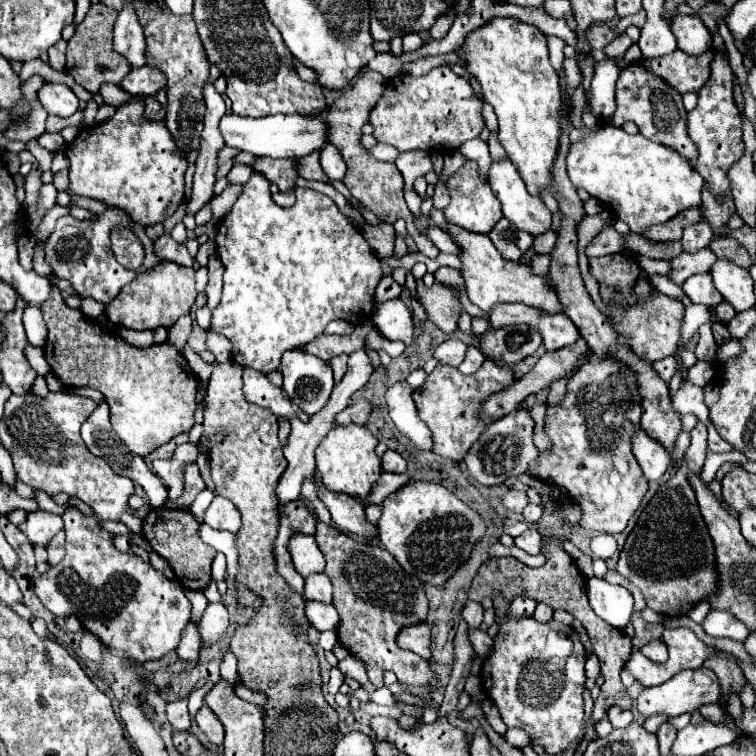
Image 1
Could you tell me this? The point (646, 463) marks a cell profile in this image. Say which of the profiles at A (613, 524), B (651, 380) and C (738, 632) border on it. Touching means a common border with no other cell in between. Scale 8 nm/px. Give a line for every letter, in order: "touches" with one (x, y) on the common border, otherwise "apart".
A: touches (636, 458)
B: touches (656, 441)
C: apart

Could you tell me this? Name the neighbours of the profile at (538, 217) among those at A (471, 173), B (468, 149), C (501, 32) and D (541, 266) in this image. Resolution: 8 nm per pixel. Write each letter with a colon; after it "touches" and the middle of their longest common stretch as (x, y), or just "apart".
A: touches (495, 195)
B: touches (488, 168)
C: touches (521, 176)
D: apart

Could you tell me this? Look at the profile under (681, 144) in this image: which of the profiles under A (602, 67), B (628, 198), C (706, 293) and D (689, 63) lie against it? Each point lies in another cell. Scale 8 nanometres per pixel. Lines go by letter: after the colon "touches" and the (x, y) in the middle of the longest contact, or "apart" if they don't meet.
A: touches (615, 96)
B: touches (667, 146)
C: apart
D: touches (661, 77)

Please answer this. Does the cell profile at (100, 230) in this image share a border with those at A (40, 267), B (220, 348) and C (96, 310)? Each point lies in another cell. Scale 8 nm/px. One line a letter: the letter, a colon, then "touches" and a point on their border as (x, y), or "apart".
A: touches (45, 259)
B: apart
C: touches (94, 299)

